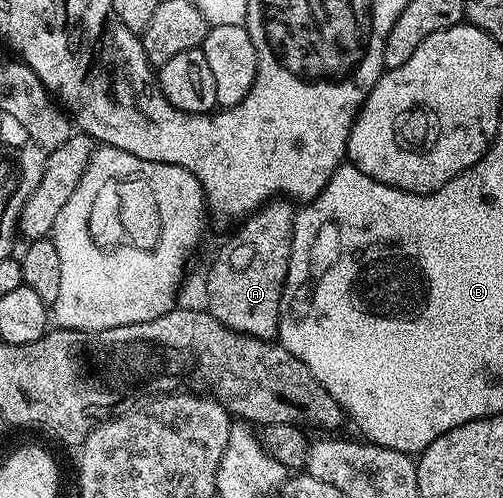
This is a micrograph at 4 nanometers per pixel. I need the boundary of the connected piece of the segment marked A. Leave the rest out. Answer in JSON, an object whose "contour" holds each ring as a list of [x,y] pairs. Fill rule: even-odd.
{"contour":[[[270,200],[254,210],[225,242],[205,278],[208,312],[227,328],[252,338],[272,339],[281,311],[281,289],[291,260],[295,206],[289,200]]]}

